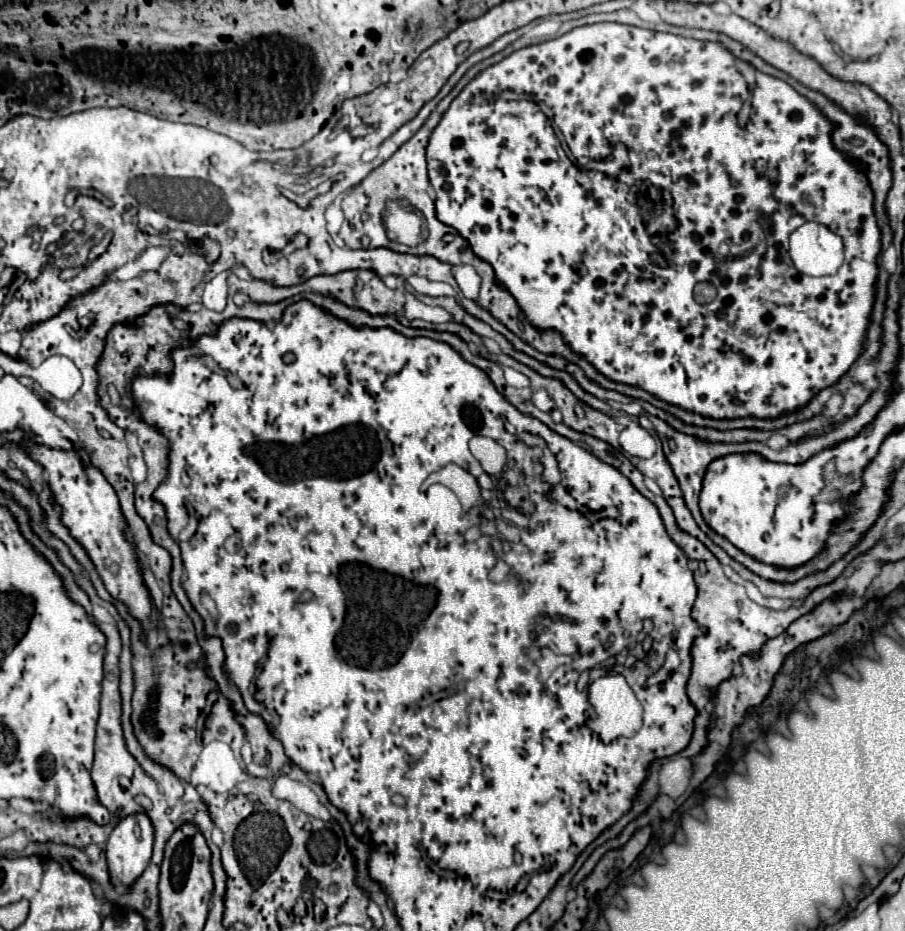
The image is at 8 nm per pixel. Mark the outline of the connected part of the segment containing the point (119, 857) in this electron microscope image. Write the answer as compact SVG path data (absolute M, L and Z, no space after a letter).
M145 812L123 818L105 848L113 884L129 886L149 864L153 852L153 824Z

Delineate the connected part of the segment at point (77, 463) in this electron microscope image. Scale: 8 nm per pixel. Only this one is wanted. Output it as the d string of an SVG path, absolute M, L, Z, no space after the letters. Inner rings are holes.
M29 446L29 452L33 460L37 460L45 468L49 476L49 486L55 494L55 500L63 506L63 524L71 530L71 536L83 544L111 596L125 602L135 618L139 616L141 620L141 616L145 616L141 624L143 624L143 632L147 634L151 628L149 624L151 598L149 598L149 590L143 584L135 548L125 538L125 518L121 514L119 500L111 484L101 476L101 472L97 472L97 468L83 466L79 450L63 452L63 450L49 450L47 446ZM111 564L119 564L119 574L113 574L109 570Z

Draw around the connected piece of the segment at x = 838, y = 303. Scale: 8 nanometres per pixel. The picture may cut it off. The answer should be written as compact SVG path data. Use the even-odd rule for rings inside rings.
M603 22L603 24L591 24L575 28L555 40L547 40L541 44L525 46L521 50L515 50L501 62L485 68L479 76L475 76L461 94L451 102L449 110L443 114L441 122L433 130L427 146L427 170L429 182L437 192L435 210L437 220L453 226L459 236L463 236L477 258L485 260L495 268L495 282L501 284L519 304L525 318L531 322L537 330L557 330L565 344L575 352L581 354L589 364L595 366L597 372L601 372L605 378L617 382L617 384L629 384L635 388L641 388L655 398L679 406L683 410L701 414L705 418L715 420L735 420L735 418L779 418L781 414L795 412L809 404L813 396L817 396L823 388L829 388L839 382L841 376L837 376L839 366L845 362L855 362L865 348L867 340L867 328L871 324L871 312L875 304L875 282L879 276L877 256L881 254L881 230L877 226L875 218L875 196L867 180L867 168L859 160L849 160L845 152L837 150L833 146L833 130L837 126L805 96L801 96L793 86L785 84L783 80L755 72L755 82L749 84L743 76L741 68L737 66L737 58L719 42L703 42L693 38L683 38L675 34L665 32L653 32L637 26L627 24L615 24L615 22ZM497 90L511 90L511 92L525 92L529 96L547 96L551 108L555 106L555 112L571 112L571 114L585 114L585 120L593 122L605 122L603 134L607 136L607 142L623 142L629 150L629 168L621 170L617 176L609 178L603 172L593 170L579 170L575 172L575 166L567 154L563 152L559 140L553 134L550 120L541 112L537 102L533 100L497 100L495 104L489 104L487 100L483 104L475 104L475 96L491 96L489 92ZM751 100L751 116L745 126L739 126L739 112L743 104ZM809 158L819 158L819 166L813 166ZM651 188L659 190L671 190L673 194L673 206L677 212L679 228L675 234L669 236L669 244L673 248L673 262L669 268L665 266L651 266L651 252L657 252L657 248L651 244L651 238L645 230L645 222L639 214L639 196L645 196ZM801 194L809 194L809 202L815 210L801 208ZM803 222L817 222L827 226L831 232L841 234L845 242L845 262L839 268L835 276L805 276L801 274L791 258L789 258L789 238L771 238L771 236L791 236ZM721 242L727 242L731 246L731 254L721 260L717 254L717 248ZM701 280L709 280L717 288L717 296L713 304L697 304L693 300L693 286Z

